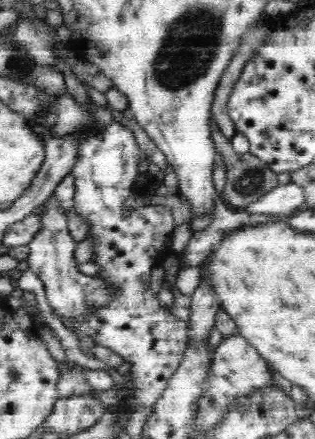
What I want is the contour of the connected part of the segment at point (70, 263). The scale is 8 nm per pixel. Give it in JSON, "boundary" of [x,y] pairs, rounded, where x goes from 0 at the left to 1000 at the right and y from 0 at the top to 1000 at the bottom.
{"boundary":[[[156,451],[143,465],[152,474],[130,487],[130,519],[111,542],[89,551],[95,576],[83,588],[89,610],[98,613],[140,647],[143,670],[171,718],[190,729],[225,729],[276,720],[289,702],[324,697],[346,679],[349,661],[327,647],[321,631],[276,631],[251,617],[248,597],[235,585],[241,551],[219,531],[213,494],[206,494],[206,460]]]}

